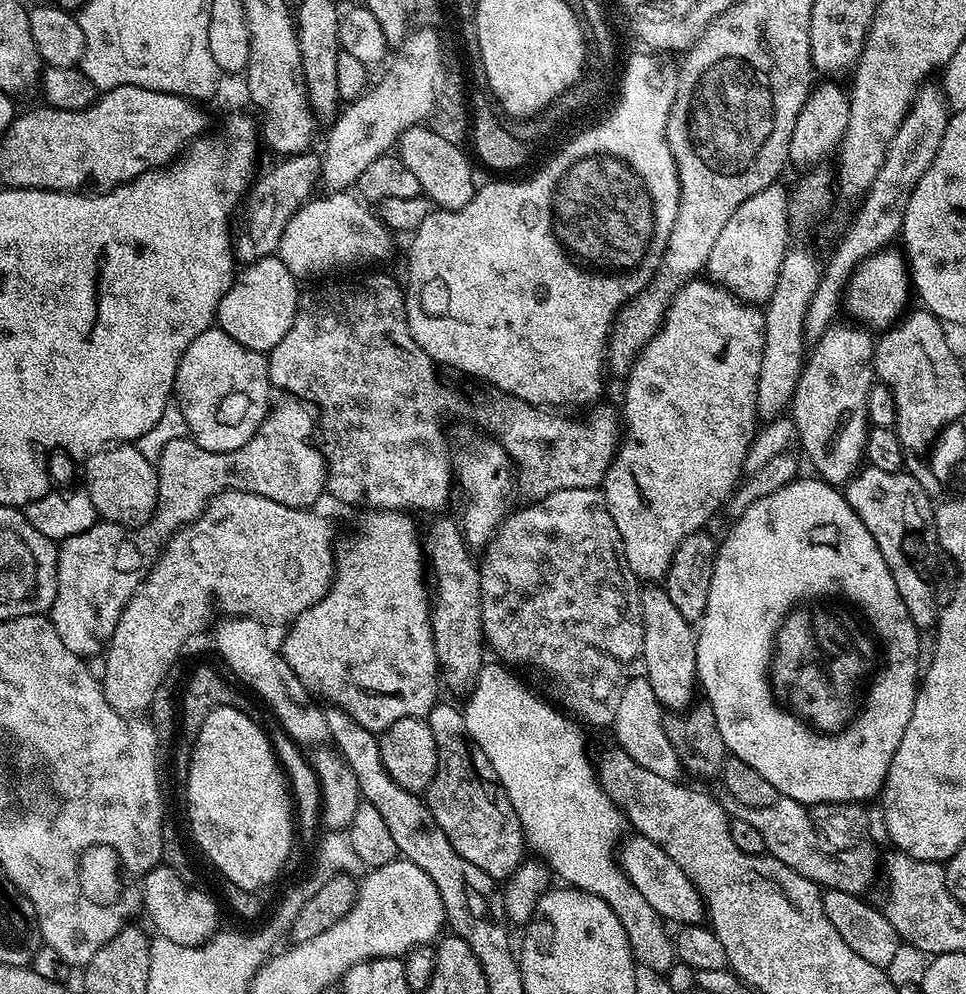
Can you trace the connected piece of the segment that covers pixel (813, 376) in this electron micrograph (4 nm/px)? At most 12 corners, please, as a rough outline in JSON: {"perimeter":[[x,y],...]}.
{"perimeter":[[833,323],[792,395],[799,447],[828,484],[865,463],[874,336]]}

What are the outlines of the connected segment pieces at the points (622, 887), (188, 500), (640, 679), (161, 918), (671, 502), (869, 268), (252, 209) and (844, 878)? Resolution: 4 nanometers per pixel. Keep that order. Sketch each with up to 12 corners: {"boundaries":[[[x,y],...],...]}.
{"boundaries":[[[485,663],[463,701],[527,847],[602,898],[637,965],[677,963],[614,849],[583,734]],[[275,405],[250,442],[175,438],[147,524],[59,541],[50,619],[98,656],[170,537],[218,493],[311,509],[314,412]],[[648,677],[622,690],[611,731],[638,766],[680,780]],[[167,866],[139,885],[156,936],[207,944],[216,904]],[[683,284],[624,384],[604,501],[641,582],[727,505],[764,313]],[[899,251],[861,260],[842,301],[853,321],[891,327],[909,307]],[[319,155],[257,175],[234,220],[233,253],[279,249],[286,222],[321,183]],[[780,796],[729,817],[760,831],[767,855],[802,878],[863,897],[878,880],[874,849],[816,845],[805,805]]]}

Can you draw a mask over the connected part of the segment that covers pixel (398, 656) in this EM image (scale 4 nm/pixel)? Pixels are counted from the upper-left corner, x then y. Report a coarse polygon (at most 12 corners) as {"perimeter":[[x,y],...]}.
{"perimeter":[[365,511],[287,625],[299,683],[366,730],[438,703],[409,513]]}

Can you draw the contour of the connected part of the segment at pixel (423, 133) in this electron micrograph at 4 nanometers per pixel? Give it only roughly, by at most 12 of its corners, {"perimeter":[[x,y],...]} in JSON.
{"perimeter":[[407,128],[395,151],[437,209],[458,210],[478,181],[465,149]]}

